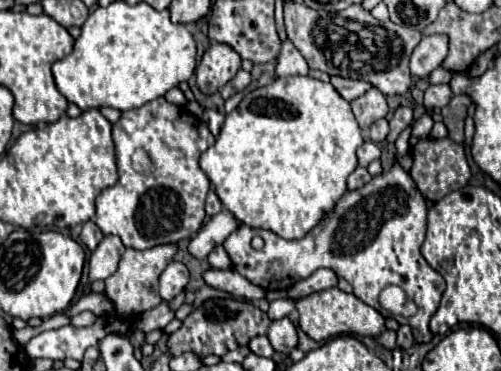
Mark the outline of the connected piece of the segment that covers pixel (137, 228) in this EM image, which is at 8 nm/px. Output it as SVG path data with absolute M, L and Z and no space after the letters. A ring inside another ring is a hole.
M156 98L136 110L124 112L122 118L114 124L112 136L116 144L120 180L114 186L102 190L100 196L96 198L94 222L102 230L102 234L116 234L122 238L126 248L134 248L134 250L146 250L160 244L180 242L196 234L206 218L204 202L210 188L208 176L198 166L200 154L214 142L214 136L208 130L206 122L192 116L182 106L170 104L164 98ZM134 164L142 164L144 172L136 170Z

